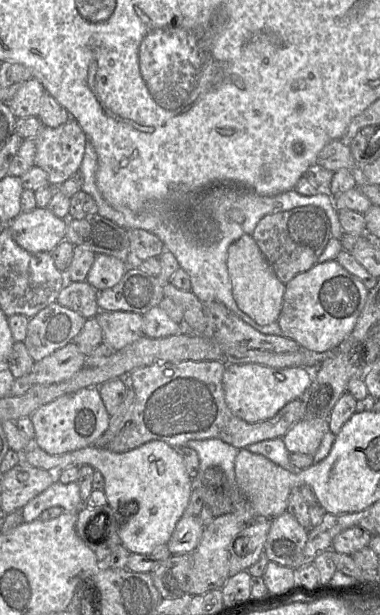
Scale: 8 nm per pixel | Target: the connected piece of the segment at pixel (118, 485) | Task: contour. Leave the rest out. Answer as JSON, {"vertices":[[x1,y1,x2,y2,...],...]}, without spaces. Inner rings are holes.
{"vertices":[[154,440,122,453,112,452,105,447,89,446,65,454,51,455,34,445,32,441,31,446,21,453,21,461,54,473,58,473,69,466,80,468,83,465,92,466,95,470,100,471,104,478,103,491,107,498,107,504,112,508,118,522,121,544,131,554,150,554,157,546,167,544,177,522,184,515,194,489,194,481,187,474,178,449,163,441],[128,505,130,505,130,510,134,511,131,516,126,516]]}

